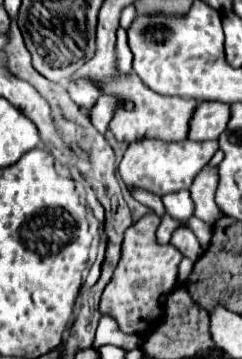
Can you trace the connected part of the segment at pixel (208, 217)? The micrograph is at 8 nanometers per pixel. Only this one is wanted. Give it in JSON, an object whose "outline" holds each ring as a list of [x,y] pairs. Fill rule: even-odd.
{"outline":[[[205,165],[205,167],[197,173],[197,177],[195,177],[195,181],[193,181],[191,189],[189,189],[191,199],[193,199],[193,203],[195,203],[193,215],[195,215],[197,219],[209,223],[209,225],[223,217],[221,209],[219,209],[217,203],[215,203],[217,183],[219,183],[219,169]]]}

